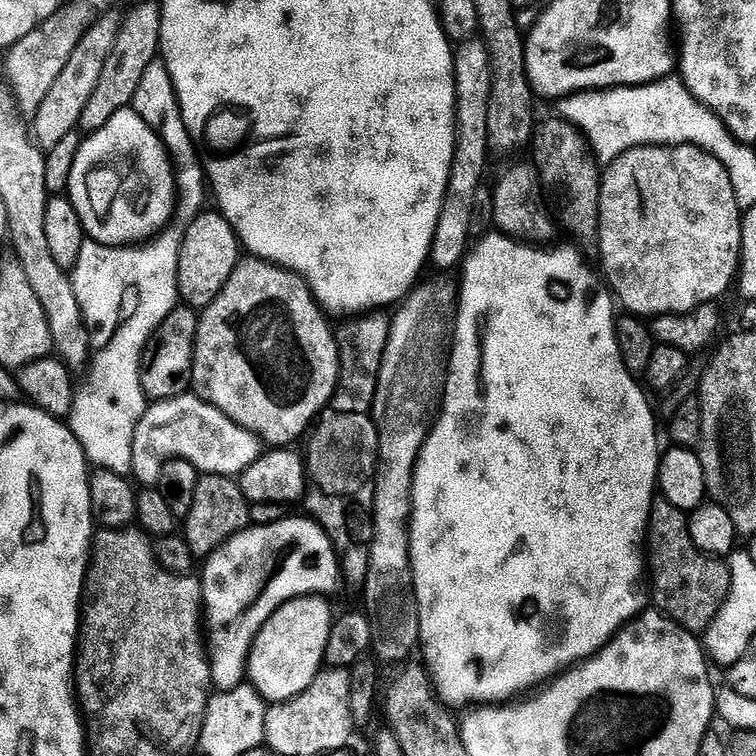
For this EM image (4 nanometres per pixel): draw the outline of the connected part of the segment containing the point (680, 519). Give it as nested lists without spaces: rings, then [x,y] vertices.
[[[666,499],[652,505],[650,525],[650,584],[656,587],[659,607],[689,630],[704,630],[719,615],[732,590],[733,573],[723,559],[706,555],[692,541],[689,517]]]

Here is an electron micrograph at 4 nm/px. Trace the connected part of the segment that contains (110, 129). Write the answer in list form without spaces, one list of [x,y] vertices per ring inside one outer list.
[[[125,110],[114,114],[108,123],[101,125],[95,132],[91,133],[83,141],[82,156],[88,159],[88,177],[85,178],[84,184],[88,187],[88,204],[92,207],[92,212],[96,215],[96,220],[100,223],[100,228],[91,229],[90,236],[93,241],[109,246],[136,246],[141,242],[148,242],[157,234],[165,231],[169,227],[168,219],[173,219],[174,213],[177,211],[177,169],[174,167],[174,161],[169,155],[168,149],[164,145],[160,137],[159,131],[139,111]]]

